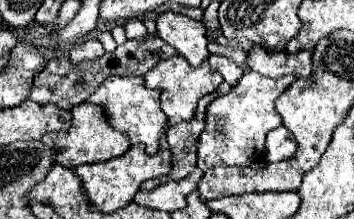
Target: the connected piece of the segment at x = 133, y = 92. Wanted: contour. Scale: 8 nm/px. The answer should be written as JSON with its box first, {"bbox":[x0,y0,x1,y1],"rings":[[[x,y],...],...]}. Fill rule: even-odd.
{"bbox":[88,76,166,154],"rings":[[[134,76],[106,78],[104,84],[100,84],[98,90],[90,96],[88,102],[100,106],[106,112],[108,124],[114,130],[126,134],[130,144],[144,144],[148,154],[158,152],[158,140],[164,132],[166,114],[162,112],[162,106],[160,106],[160,92],[146,88],[142,84],[142,78],[134,78]]]}

